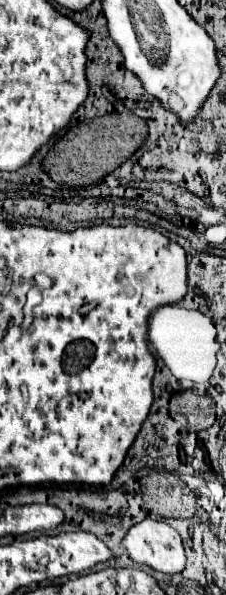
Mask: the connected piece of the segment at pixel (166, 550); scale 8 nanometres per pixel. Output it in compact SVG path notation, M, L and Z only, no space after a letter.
M145 519L129 529L123 539L133 561L145 563L161 573L175 575L185 567L185 551L179 533L165 521Z

